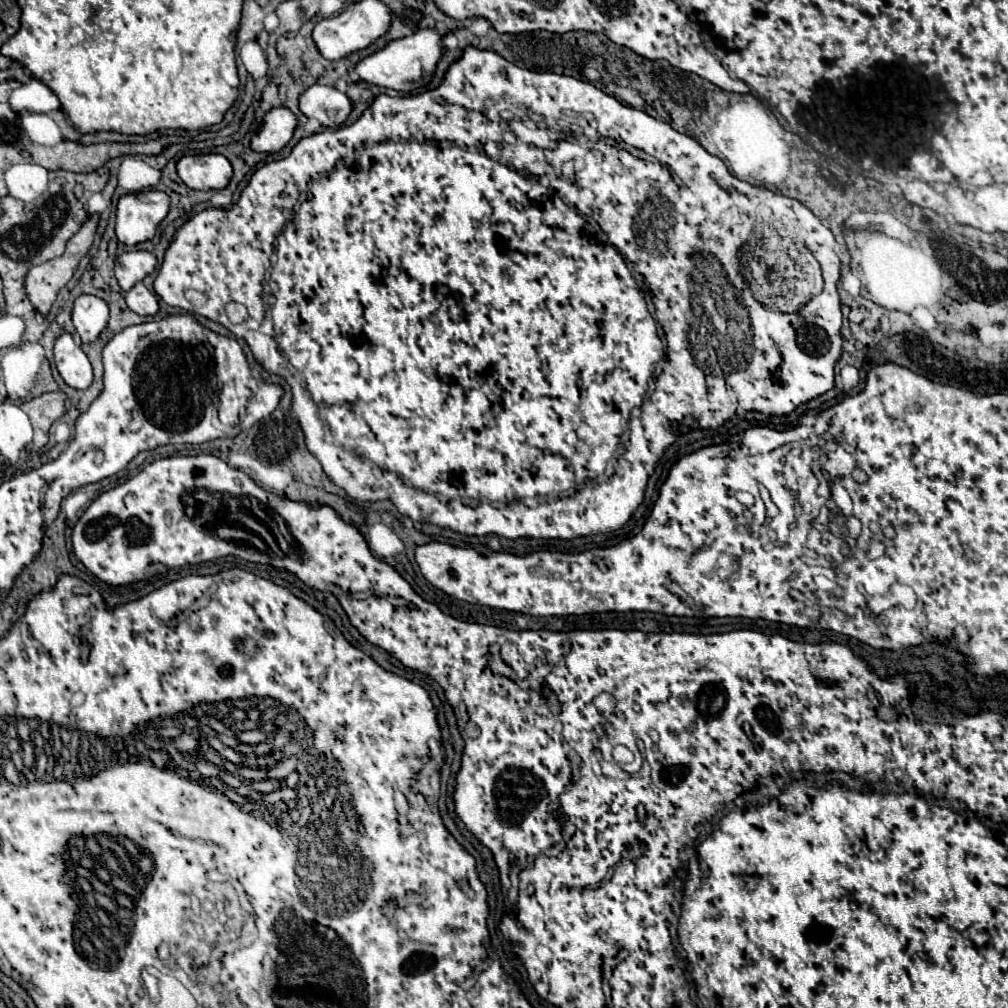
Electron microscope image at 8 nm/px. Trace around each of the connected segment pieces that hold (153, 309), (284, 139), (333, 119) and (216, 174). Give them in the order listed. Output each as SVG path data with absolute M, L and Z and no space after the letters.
M137 283L133 289L129 289L125 293L125 301L127 301L127 307L131 311L135 311L137 315L153 317L159 311L157 297L143 283Z
M275 107L265 115L261 129L253 135L251 149L259 153L279 151L291 141L295 127L297 127L295 113L287 107Z
M313 85L299 99L301 111L325 127L339 127L349 117L351 99L333 85Z
M217 153L187 155L177 163L177 171L191 189L225 189L233 175L229 159Z

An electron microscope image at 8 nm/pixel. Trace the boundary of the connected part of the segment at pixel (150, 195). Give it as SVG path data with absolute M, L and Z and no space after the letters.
M163 191L127 193L117 203L115 233L121 243L137 245L153 239L159 223L169 213L169 195Z

